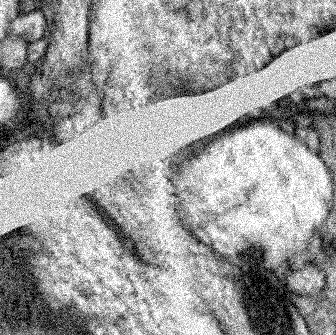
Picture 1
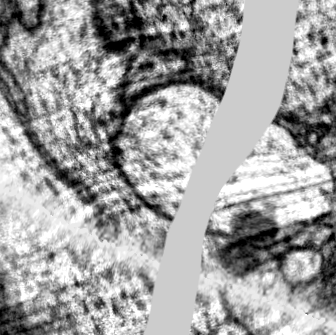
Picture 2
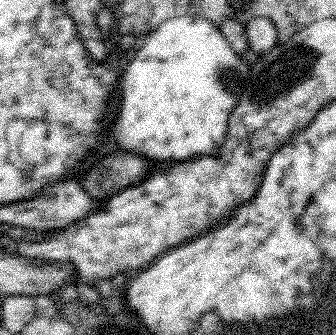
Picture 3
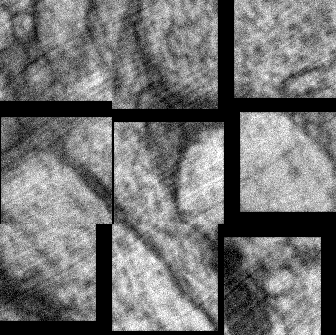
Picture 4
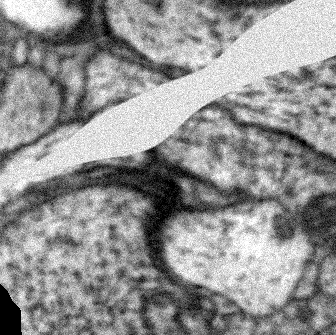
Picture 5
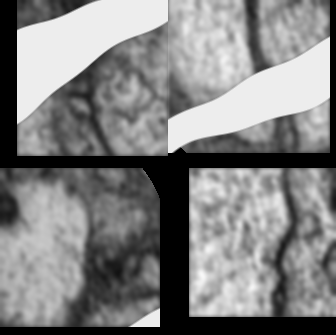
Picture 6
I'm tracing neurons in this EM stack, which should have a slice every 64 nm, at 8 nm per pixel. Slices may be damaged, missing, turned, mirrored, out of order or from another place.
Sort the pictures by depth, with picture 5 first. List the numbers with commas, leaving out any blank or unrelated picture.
5, 1, 4, 3, 6, 2

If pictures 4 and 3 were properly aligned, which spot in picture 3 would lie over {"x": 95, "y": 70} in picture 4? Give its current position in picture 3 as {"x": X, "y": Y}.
{"x": 79, "y": 247}

